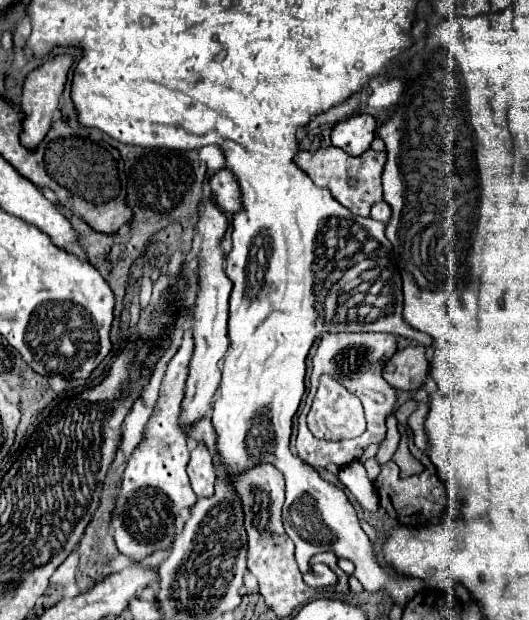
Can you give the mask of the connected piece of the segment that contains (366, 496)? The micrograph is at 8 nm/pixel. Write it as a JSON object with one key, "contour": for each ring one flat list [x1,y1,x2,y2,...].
{"contour":[[352,462,340,468,336,478,356,496,362,508,372,510,372,512,378,508,378,494,374,490,374,484,368,480,368,474,362,462]]}

